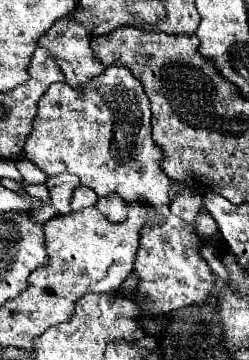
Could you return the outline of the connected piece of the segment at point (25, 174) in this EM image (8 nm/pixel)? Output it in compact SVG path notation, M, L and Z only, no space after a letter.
M22 159L22 161L16 161L16 167L18 171L22 173L22 179L26 183L46 183L48 175L42 173L30 159Z

